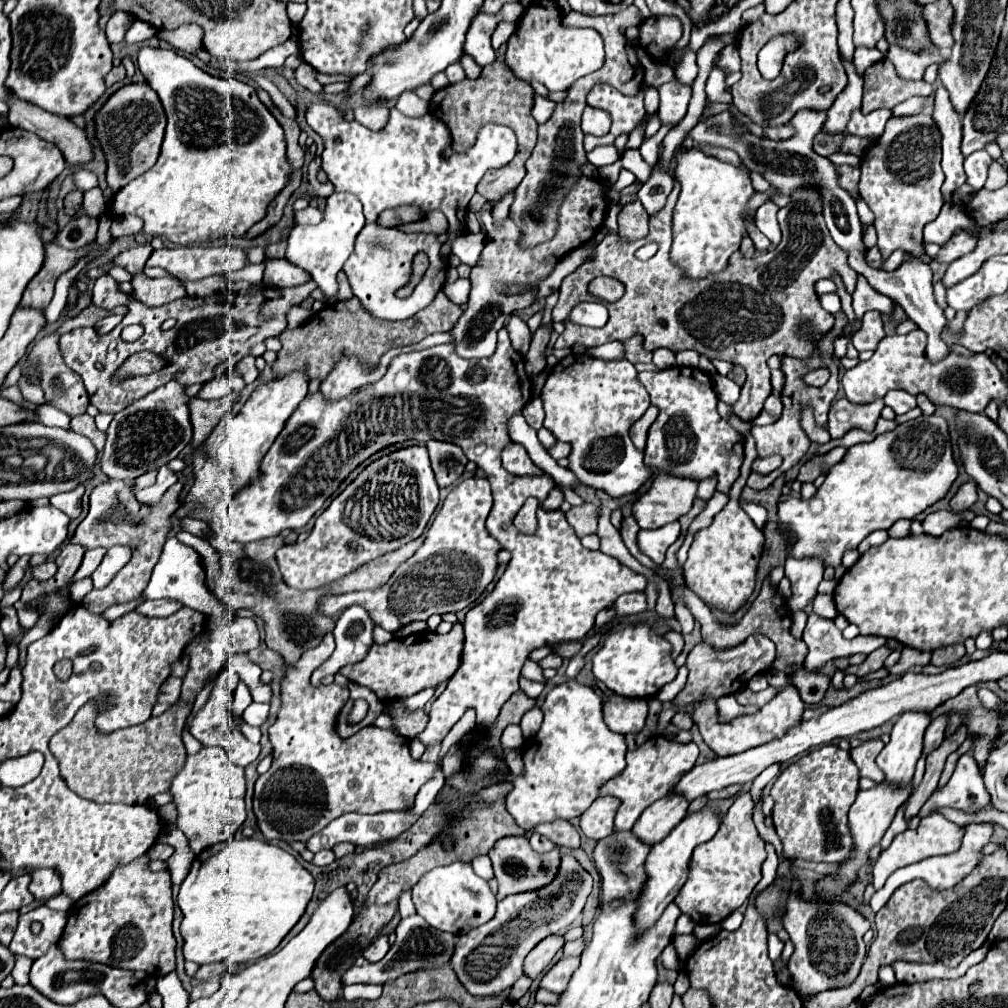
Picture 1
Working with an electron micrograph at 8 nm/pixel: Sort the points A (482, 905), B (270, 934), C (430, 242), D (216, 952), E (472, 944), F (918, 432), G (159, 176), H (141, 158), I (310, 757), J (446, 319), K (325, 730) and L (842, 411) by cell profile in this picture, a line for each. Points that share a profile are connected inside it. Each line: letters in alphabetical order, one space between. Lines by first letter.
A
B D
C
E
F
G
H
I K
J
L

